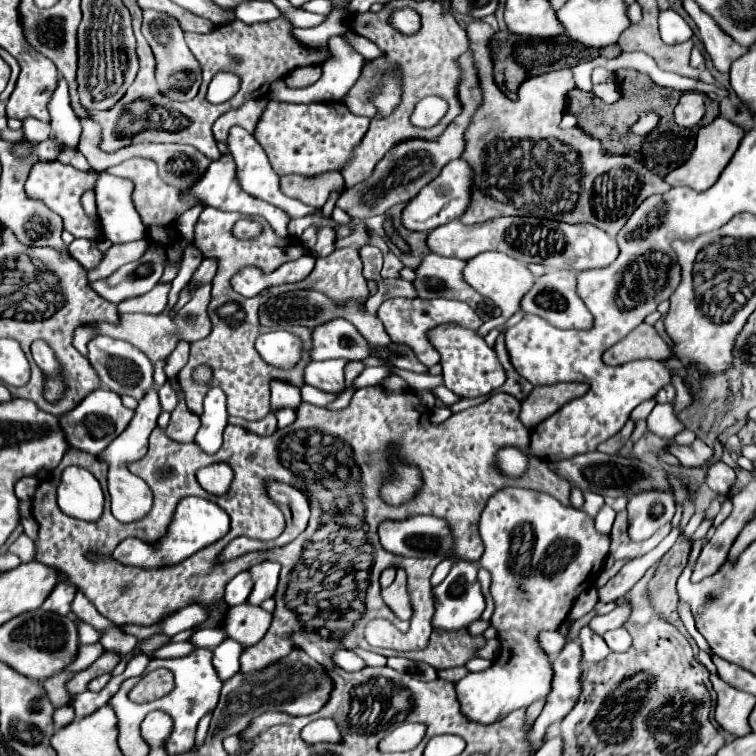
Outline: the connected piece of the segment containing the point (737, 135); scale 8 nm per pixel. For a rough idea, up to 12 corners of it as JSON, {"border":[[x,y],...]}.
{"border":[[717,117],[699,129],[693,153],[665,177],[709,189],[745,131]]}

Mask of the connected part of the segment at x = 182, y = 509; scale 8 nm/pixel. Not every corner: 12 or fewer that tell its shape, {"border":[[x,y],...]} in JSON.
{"border":[[203,497],[179,501],[155,543],[125,539],[123,565],[173,567],[229,531],[229,515]]}

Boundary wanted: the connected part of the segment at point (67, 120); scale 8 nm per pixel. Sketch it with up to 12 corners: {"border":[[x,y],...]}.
{"border":[[65,79],[49,103],[50,139],[76,149],[81,125]]}

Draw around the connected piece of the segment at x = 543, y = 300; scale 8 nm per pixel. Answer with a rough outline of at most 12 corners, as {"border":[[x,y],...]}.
{"border":[[547,271],[521,311],[559,329],[591,327],[577,273]]}

